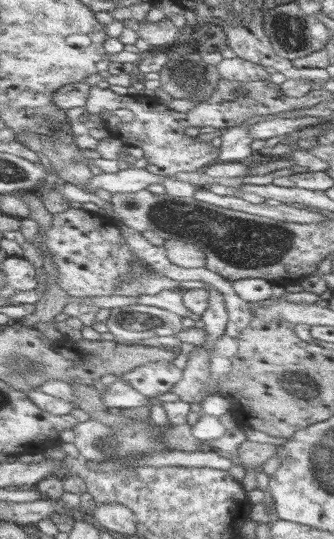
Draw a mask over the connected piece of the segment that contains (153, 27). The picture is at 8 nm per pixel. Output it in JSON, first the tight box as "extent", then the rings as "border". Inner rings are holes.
{"extent":[122,19,178,47],"border":[[[167,19],[160,22],[148,24],[125,20],[122,22],[124,28],[129,28],[136,33],[136,38],[147,41],[150,47],[161,47],[176,44],[178,29]]]}

